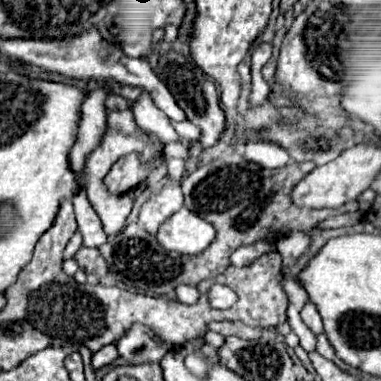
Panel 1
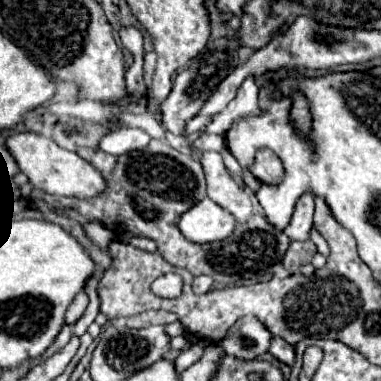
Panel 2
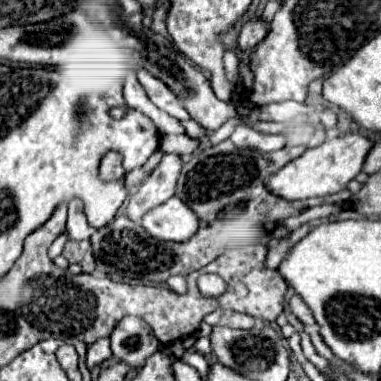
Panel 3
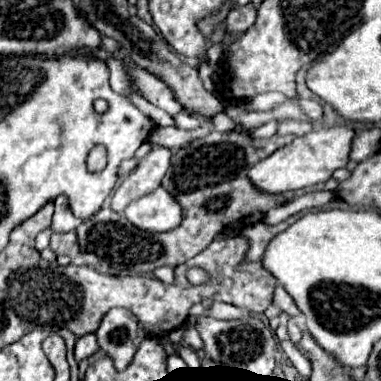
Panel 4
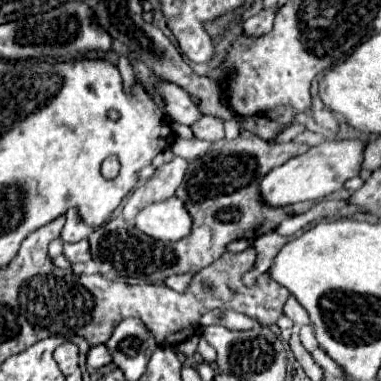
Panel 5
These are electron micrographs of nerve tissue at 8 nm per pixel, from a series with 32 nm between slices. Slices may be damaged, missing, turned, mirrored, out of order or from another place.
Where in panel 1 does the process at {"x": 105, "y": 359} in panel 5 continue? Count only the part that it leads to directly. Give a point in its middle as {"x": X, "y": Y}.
{"x": 108, "y": 354}

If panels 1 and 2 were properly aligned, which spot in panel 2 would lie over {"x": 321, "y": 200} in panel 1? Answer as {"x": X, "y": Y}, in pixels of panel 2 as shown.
{"x": 69, "y": 187}

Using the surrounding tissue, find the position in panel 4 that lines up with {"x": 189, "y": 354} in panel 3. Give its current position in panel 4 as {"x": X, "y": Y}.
{"x": 177, "y": 345}

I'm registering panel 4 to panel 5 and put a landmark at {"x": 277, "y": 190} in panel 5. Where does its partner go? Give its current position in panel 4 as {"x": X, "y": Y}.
{"x": 264, "y": 180}

